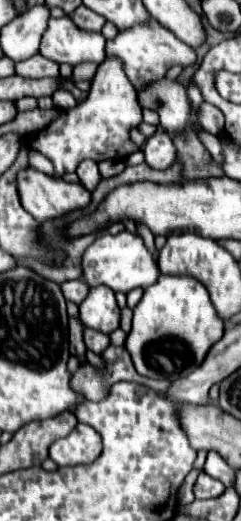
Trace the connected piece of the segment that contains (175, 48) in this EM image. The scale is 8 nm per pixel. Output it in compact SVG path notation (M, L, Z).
M148 18L146 22L134 24L128 30L120 30L116 38L106 42L106 54L118 54L118 58L126 64L126 76L138 88L138 82L146 82L146 78L158 78L166 66L188 66L196 60L196 54L190 46L186 46L182 40L178 40L170 30L166 30L156 18Z

